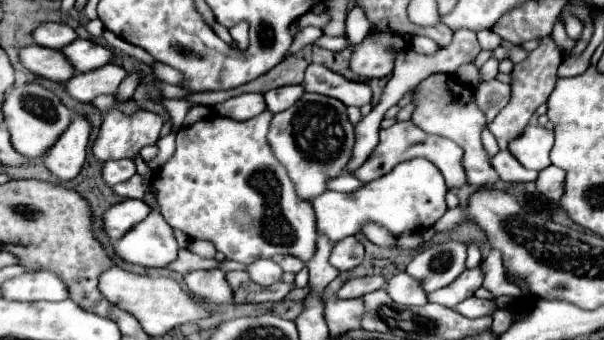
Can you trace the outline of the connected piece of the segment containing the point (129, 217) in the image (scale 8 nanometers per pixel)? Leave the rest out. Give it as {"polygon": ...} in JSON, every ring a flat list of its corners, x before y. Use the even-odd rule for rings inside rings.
{"polygon":[[124,200,120,204,114,204,106,216,104,216,104,230,110,238,118,240,128,230,132,230,138,222,142,222,152,208,144,200]]}

